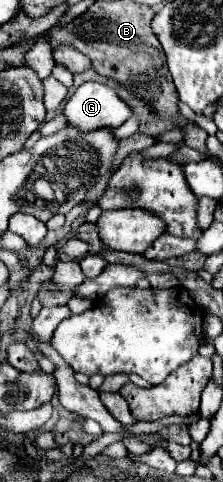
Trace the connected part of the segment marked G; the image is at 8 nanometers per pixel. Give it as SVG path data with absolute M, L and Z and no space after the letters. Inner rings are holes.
M84 82L82 86L76 88L76 92L66 100L64 114L68 118L68 124L80 128L80 130L96 130L96 128L118 128L122 126L130 116L132 110L130 106L116 94L114 88L102 84L102 82Z

